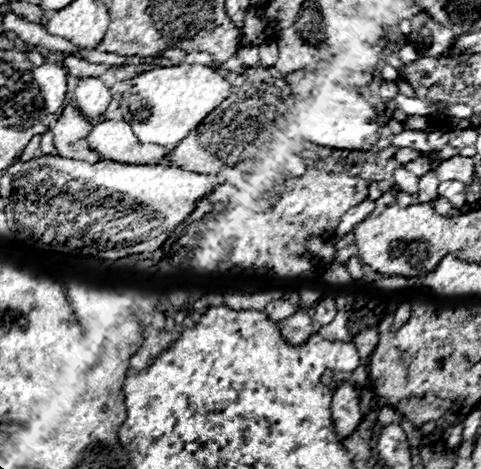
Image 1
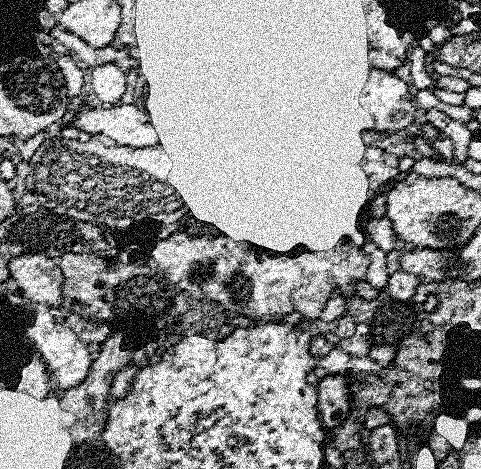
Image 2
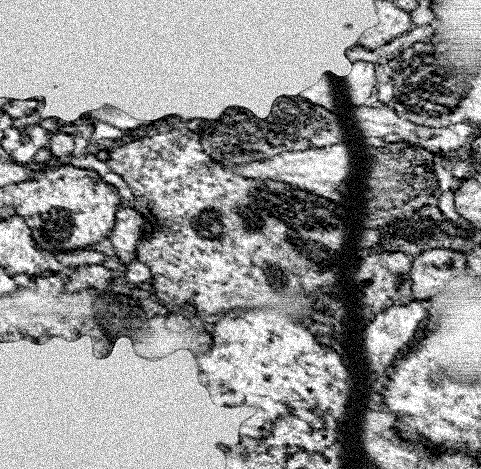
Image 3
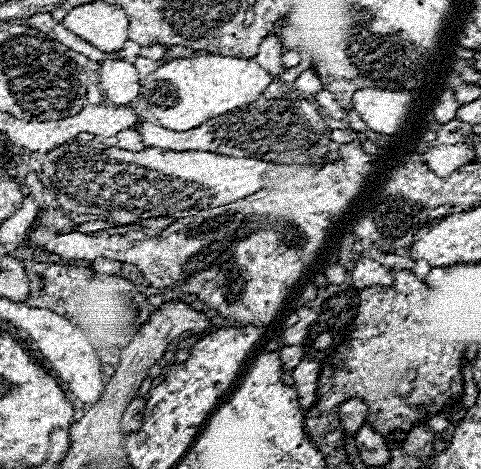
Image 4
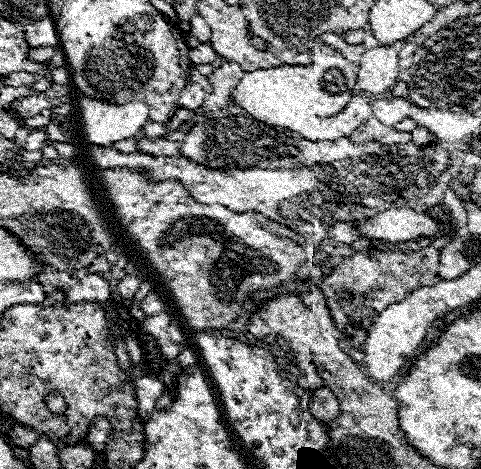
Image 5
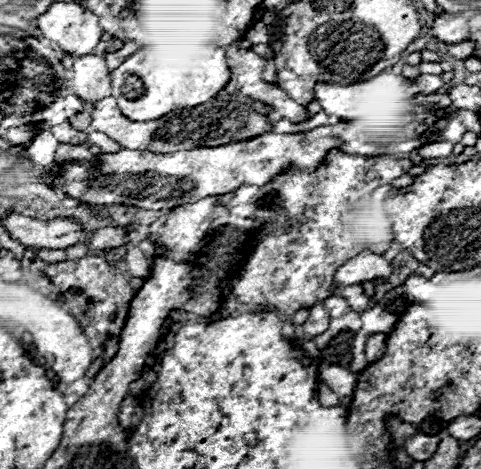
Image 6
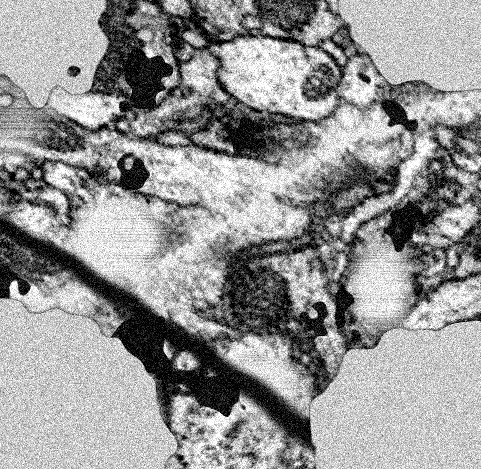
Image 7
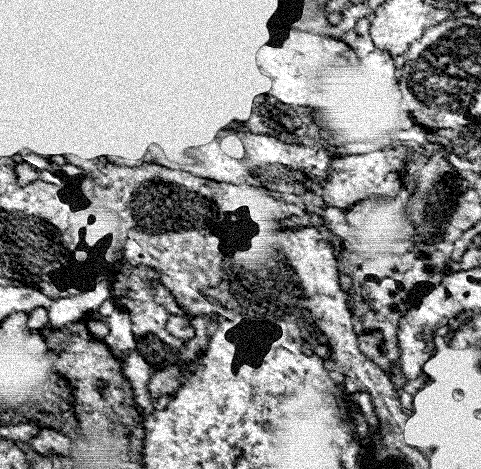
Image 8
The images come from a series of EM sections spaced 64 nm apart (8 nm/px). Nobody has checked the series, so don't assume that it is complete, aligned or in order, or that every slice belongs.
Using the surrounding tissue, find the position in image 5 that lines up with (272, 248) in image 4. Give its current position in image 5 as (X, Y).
(189, 255)

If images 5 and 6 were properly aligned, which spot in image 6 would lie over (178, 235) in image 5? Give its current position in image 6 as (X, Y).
(279, 213)

